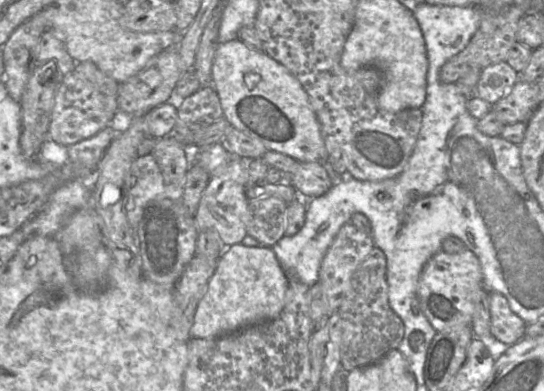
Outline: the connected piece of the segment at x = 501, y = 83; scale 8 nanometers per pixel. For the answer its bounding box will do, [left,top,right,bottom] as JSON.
[474,62,519,104]

